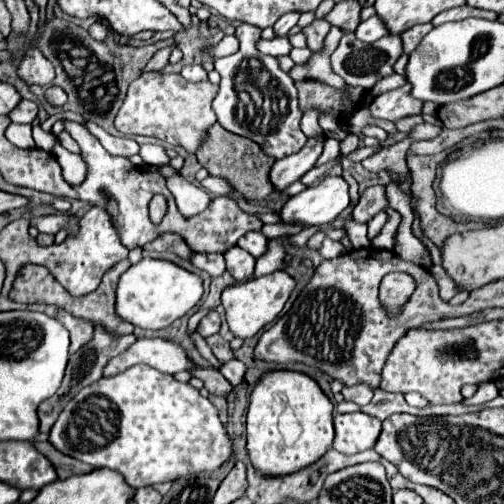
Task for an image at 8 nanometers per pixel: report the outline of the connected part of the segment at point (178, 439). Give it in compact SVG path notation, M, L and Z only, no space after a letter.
M137 364L121 374L101 378L95 384L79 390L63 408L49 432L49 442L65 456L91 464L95 468L111 468L125 476L133 488L151 486L157 482L173 482L195 472L217 470L223 460L233 454L233 440L223 428L215 406L199 394L197 388L177 382L171 374Z

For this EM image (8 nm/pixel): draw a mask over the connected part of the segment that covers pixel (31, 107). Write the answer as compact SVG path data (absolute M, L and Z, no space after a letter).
M21 100L11 112L9 112L9 118L11 122L15 124L31 124L37 116L37 104L31 102L31 100Z

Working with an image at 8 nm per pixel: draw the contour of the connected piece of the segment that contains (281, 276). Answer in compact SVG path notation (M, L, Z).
M283 270L225 288L223 294L221 294L221 304L227 310L229 330L237 338L243 338L243 340L255 336L265 324L269 324L269 322L273 322L277 318L277 314L283 310L287 298L291 296L293 288L295 288L295 280Z

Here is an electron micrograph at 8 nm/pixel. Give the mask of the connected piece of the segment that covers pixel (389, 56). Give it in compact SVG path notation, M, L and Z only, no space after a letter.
M349 32L349 34L343 34L341 44L331 54L331 68L335 74L339 74L347 82L347 86L353 86L353 88L359 86L365 92L369 92L377 84L377 80L393 74L393 64L401 56L401 52L403 52L403 46L401 46L399 36L389 34L389 36L385 36L373 44L363 44L355 38L355 34Z

